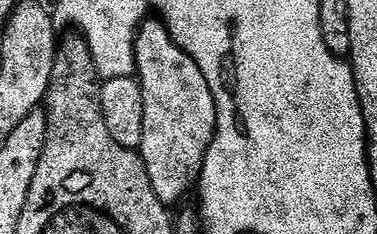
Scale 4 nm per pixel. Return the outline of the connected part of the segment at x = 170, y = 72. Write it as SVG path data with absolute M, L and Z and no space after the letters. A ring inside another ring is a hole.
M148 19L139 28L139 34L135 37L135 71L139 84L143 86L145 99L145 131L138 152L143 158L157 199L162 205L174 207L190 189L192 192L196 188L205 155L211 140L215 138L215 97L209 91L209 83L205 83L205 75L201 75L201 67L193 63L186 51L177 47L171 32L159 19Z

